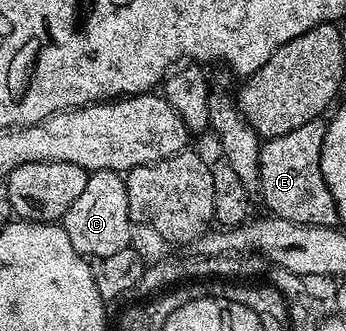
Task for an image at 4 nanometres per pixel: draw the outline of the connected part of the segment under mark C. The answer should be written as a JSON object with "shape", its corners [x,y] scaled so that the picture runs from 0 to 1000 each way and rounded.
{"shape":[[[341,520],[263,523],[249,550],[249,574],[237,574],[237,586],[225,586],[225,601],[214,607],[214,622],[202,622],[202,634],[185,653],[179,686],[191,695],[214,755],[225,755],[234,773],[246,779],[315,773],[318,767],[332,767],[341,755],[373,746],[384,734],[382,698],[387,698],[387,680],[376,659],[358,547],[361,535]]]}

